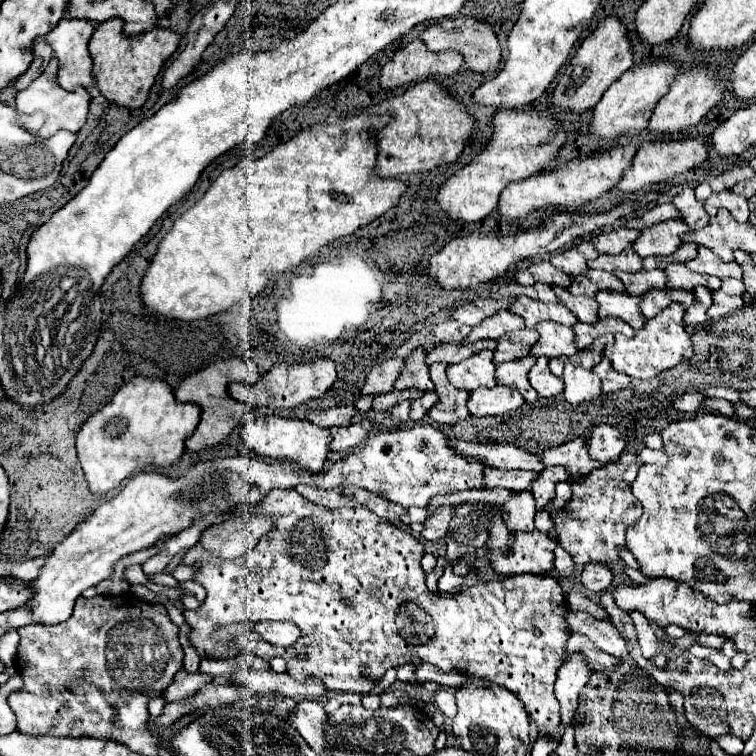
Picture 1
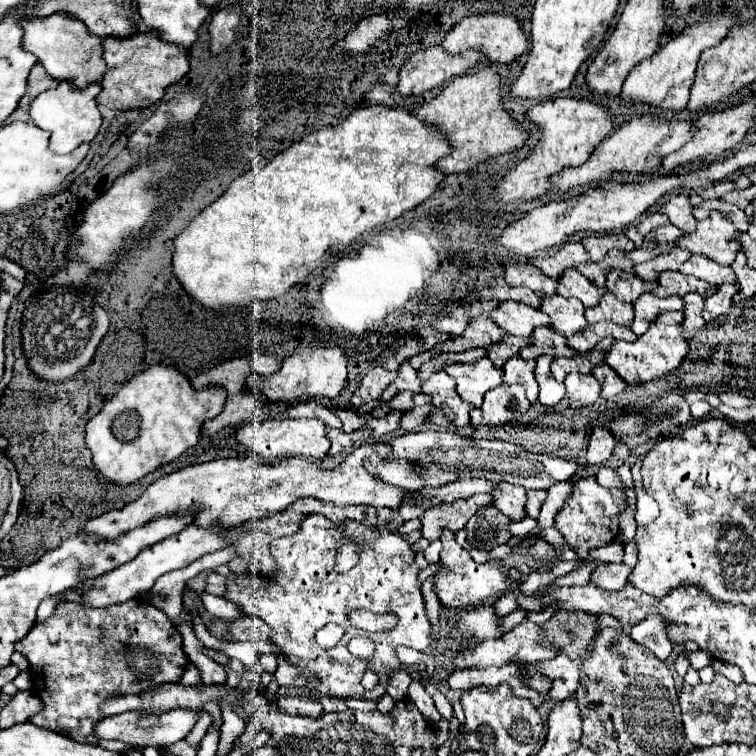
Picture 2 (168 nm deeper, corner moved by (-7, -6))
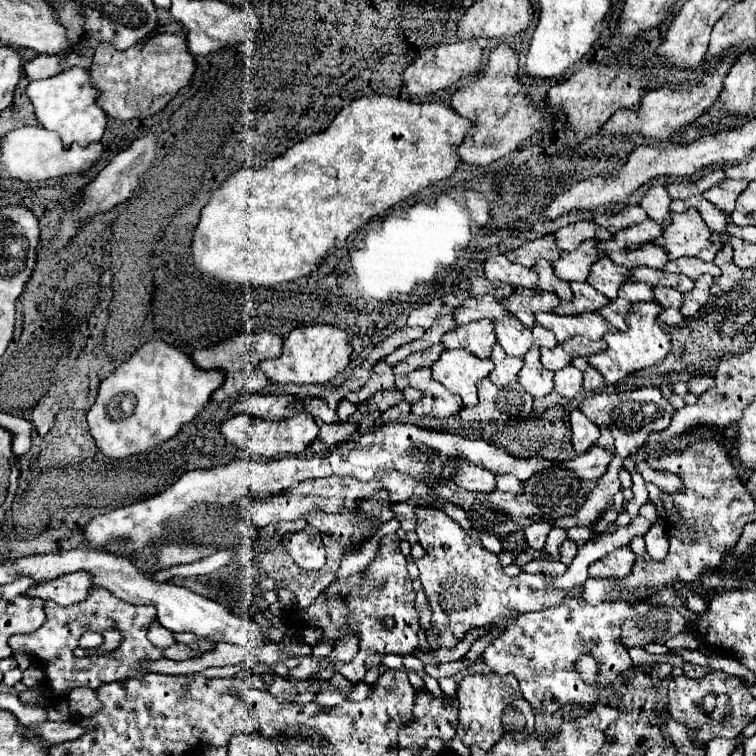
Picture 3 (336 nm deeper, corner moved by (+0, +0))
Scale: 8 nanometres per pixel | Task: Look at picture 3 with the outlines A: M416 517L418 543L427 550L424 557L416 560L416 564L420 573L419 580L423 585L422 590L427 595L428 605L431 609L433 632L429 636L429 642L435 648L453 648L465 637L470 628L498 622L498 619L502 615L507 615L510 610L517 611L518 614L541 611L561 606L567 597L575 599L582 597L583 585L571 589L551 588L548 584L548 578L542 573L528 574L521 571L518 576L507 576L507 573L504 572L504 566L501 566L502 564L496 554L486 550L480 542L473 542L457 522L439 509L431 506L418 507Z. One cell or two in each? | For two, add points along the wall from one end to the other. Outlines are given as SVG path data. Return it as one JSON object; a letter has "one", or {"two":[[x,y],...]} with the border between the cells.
{"A":"one"}

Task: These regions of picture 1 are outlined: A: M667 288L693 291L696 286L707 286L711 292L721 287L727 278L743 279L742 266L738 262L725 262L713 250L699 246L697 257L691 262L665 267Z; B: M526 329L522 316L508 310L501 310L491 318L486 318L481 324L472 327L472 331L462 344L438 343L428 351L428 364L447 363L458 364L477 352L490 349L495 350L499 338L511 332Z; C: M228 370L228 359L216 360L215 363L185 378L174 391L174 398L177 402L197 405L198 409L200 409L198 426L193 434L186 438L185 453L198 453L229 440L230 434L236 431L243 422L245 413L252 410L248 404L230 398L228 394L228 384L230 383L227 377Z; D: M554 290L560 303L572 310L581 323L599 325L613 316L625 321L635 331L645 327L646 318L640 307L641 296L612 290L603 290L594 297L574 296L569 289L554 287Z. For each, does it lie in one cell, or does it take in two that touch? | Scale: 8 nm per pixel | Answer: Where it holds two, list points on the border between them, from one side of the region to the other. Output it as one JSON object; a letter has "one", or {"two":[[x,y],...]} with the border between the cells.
{"A":{"two":[[686,263],[693,271],[713,275],[722,280]]},"B":{"two":[[497,341],[491,338],[482,338],[464,343]]},"C":"one","D":{"two":[[594,296],[597,309],[601,321]]}}

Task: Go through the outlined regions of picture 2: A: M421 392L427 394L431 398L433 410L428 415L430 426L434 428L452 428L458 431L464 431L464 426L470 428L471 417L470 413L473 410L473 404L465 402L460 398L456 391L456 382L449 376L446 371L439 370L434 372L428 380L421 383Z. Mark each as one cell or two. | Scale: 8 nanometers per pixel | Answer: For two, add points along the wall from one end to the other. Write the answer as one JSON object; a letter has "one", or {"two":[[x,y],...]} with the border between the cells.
{"A":"one"}

